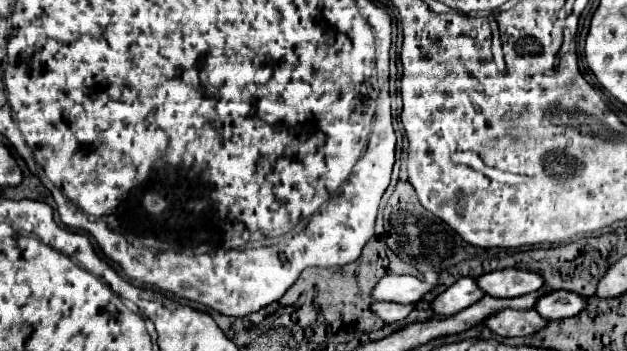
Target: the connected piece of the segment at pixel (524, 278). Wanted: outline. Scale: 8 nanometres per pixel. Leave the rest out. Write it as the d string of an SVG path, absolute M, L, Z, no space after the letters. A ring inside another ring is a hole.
M503 269L503 271L491 271L477 279L477 283L483 287L487 295L493 297L519 297L531 291L537 291L543 287L545 279L541 273L525 271L525 269Z

